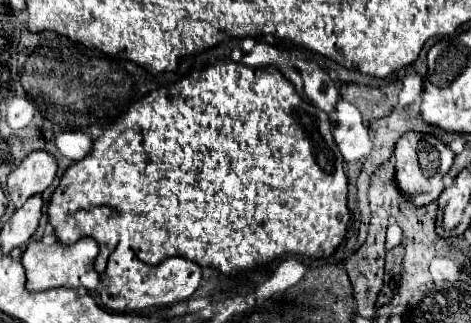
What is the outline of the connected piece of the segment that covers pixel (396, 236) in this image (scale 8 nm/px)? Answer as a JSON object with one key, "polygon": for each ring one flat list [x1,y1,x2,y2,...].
{"polygon":[[390,225,386,233,386,249,400,245,400,241,402,241,402,229,398,225]]}

